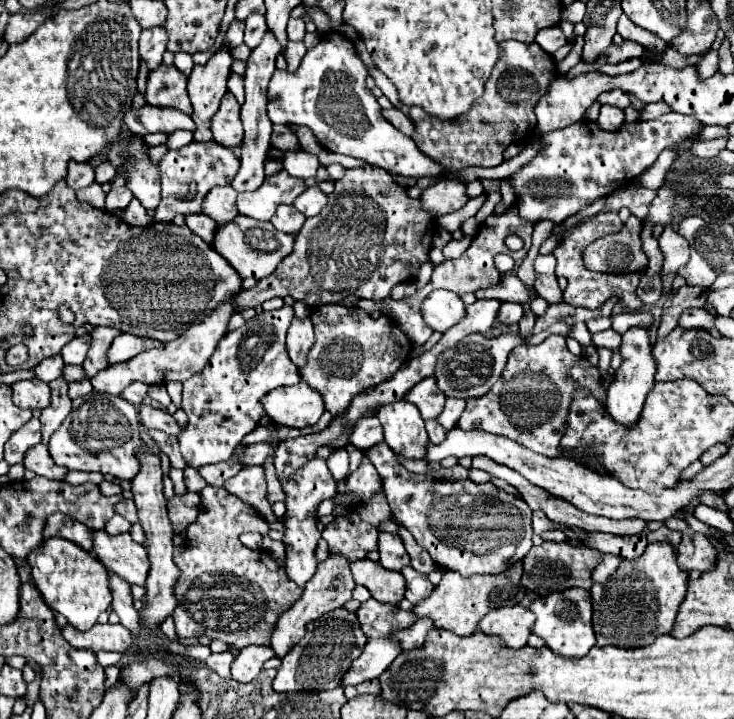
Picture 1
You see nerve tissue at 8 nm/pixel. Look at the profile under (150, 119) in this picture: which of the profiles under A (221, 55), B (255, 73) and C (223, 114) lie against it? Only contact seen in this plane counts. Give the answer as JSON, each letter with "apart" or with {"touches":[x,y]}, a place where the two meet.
{"A":{"touches":[194,123]},"B":"apart","C":"apart"}

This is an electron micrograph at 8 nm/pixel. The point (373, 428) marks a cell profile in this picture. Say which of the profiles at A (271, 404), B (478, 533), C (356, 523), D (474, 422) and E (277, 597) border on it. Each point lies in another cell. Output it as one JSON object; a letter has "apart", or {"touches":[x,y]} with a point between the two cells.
{"A":"apart","B":{"touches":[372,446]},"C":"apart","D":"apart","E":"apart"}

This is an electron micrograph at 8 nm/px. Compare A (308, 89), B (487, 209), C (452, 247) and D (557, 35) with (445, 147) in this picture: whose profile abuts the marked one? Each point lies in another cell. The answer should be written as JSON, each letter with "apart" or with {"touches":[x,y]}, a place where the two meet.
{"A":{"touches":[426,154]},"B":"apart","C":"apart","D":{"touches":[542,48]}}

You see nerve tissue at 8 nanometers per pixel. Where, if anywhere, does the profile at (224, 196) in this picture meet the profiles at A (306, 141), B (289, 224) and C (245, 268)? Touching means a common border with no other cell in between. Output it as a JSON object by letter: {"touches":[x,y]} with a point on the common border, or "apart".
{"A":"apart","B":"apart","C":{"touches":[229,220]}}

